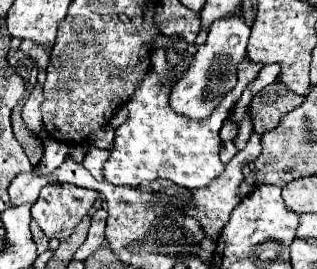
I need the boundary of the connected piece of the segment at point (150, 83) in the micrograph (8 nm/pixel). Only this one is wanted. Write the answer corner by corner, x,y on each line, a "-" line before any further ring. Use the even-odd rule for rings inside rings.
167,48
167,52
169,52
169,62
175,68
173,78
161,80
153,72
147,74
141,86
137,88
137,94
127,102
127,110
129,110
127,120
115,132
115,146
111,148
111,156
105,162
105,180
115,186
139,188
153,182
155,178
167,178
181,188
193,190
193,188
209,186
209,182
213,182
213,178
217,178
221,170
225,170
225,164
219,158
219,146
221,146
219,128
229,116
229,112
233,110
245,86
261,70
261,64
253,64
245,60
239,66
237,86
223,98
225,102
219,104
221,108
217,108
215,114
211,114
211,118
207,118
205,122
195,122
181,114
175,114
169,108
169,88
177,80
177,76
187,68
187,62
175,50

